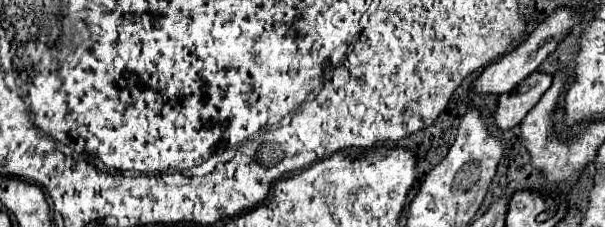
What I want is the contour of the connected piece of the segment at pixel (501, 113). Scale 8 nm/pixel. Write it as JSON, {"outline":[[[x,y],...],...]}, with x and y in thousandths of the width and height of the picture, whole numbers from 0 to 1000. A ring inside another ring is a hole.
{"outline":[[[883,317],[869,352],[863,352],[850,396],[826,414],[820,485],[817,485],[817,546],[823,573],[843,573],[866,529],[866,511],[889,458],[896,414],[909,388],[912,335]]]}

